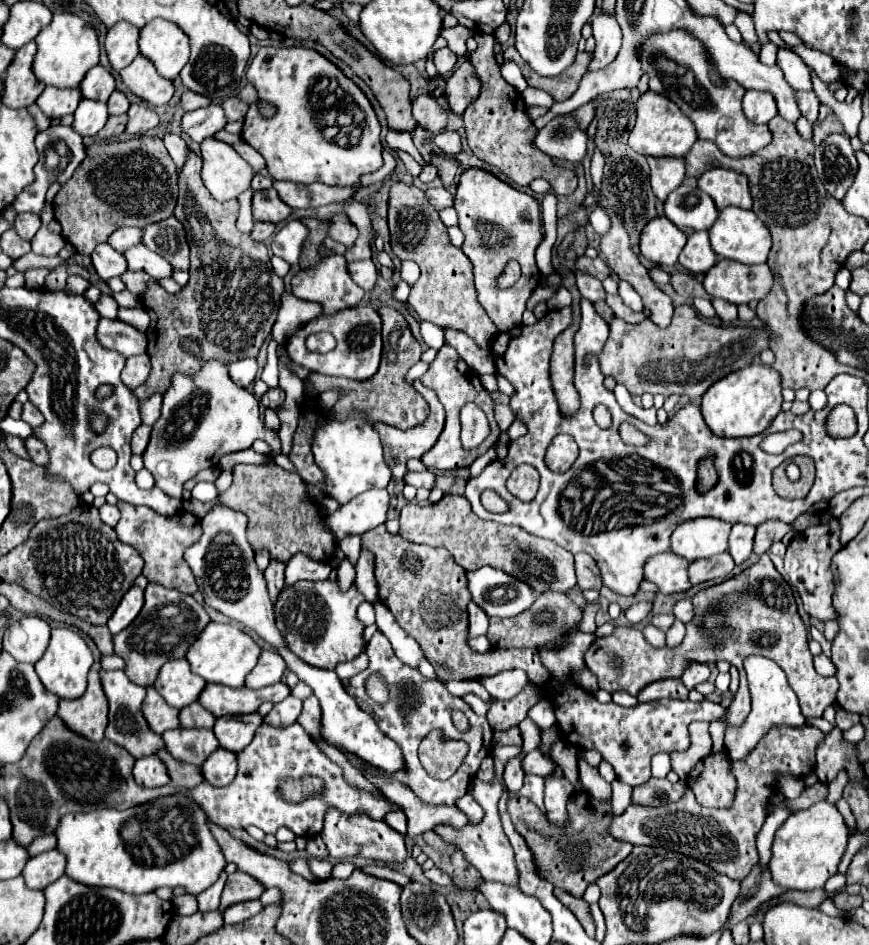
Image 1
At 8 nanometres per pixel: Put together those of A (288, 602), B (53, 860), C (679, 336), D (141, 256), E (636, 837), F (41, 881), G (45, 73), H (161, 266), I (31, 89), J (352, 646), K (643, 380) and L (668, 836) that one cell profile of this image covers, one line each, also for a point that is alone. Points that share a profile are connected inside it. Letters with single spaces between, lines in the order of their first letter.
A J
B F
C K
D H
E L
G
I

